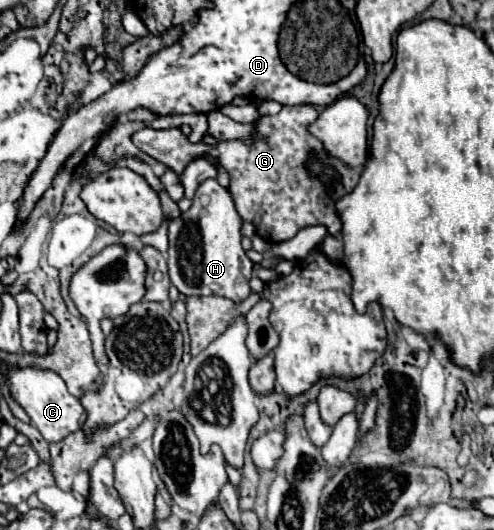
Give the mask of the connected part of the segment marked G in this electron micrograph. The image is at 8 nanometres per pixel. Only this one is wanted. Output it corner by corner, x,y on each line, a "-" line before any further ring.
309,104
283,106
283,110
275,116
259,116
253,124
251,144
243,140
219,142
217,146
209,146
205,142
191,144
179,128
143,128
133,134
133,144
175,174
181,174
187,164
197,158
215,158
229,174
229,188
239,216
245,222
251,222
257,236
265,242
287,242
299,230
317,224
325,226
331,236
337,236
341,232
341,220
331,194
337,194
337,200
341,200
353,192
360,174
359,170
353,170
323,152
323,144
309,132
309,124
313,124
317,116
317,108

